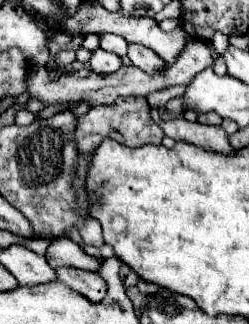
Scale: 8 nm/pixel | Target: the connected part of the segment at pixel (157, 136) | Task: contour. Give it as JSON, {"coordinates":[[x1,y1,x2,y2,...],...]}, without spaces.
{"coordinates":[[127,98,127,100,119,100,113,106,97,106,91,108,85,116,81,116,77,120,77,130,75,130,75,140,77,140,77,150,81,156,91,156,97,146,105,140,117,140,123,146,129,148,137,148,137,146,145,146,145,144,161,144,163,140,163,130,161,126,157,126,151,116,151,106,145,98]]}

